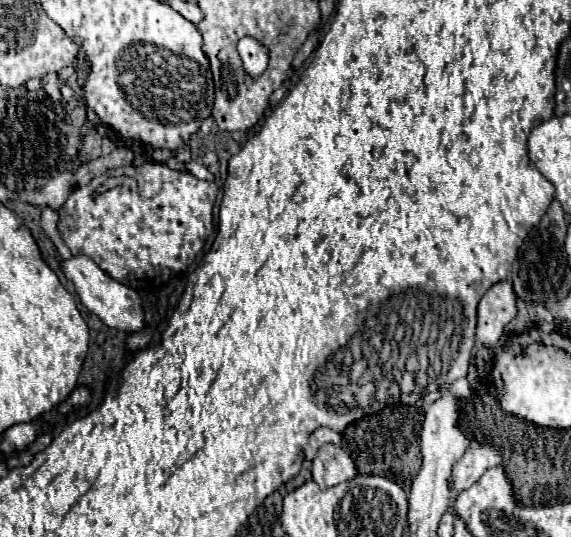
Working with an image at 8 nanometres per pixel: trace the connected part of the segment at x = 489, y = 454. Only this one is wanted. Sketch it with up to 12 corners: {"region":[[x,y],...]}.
{"region":[[470,441],[452,469],[452,489],[472,487],[486,469],[500,465],[488,441]]}

